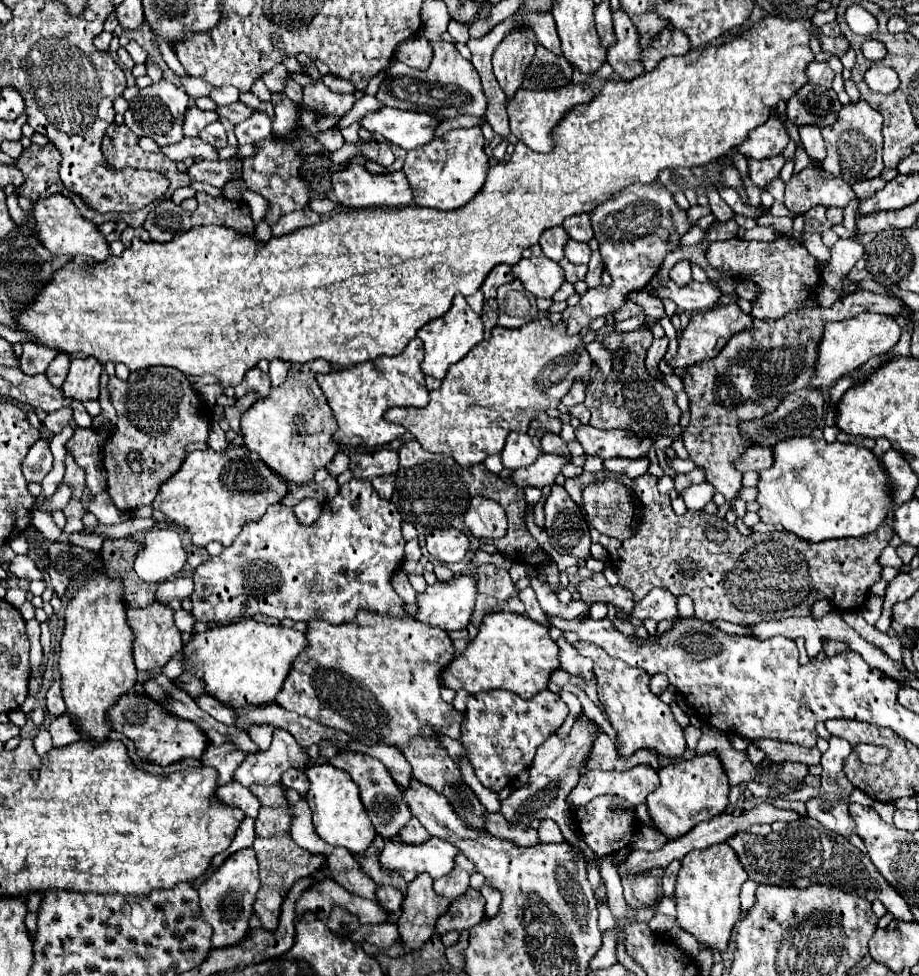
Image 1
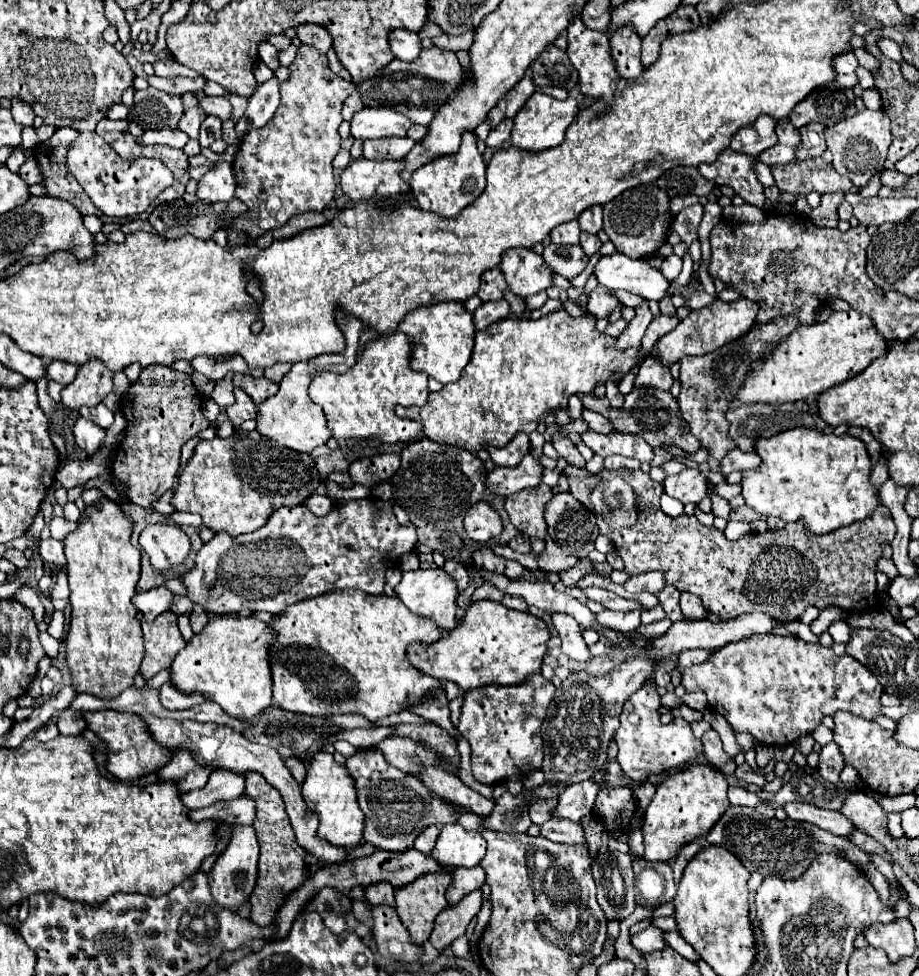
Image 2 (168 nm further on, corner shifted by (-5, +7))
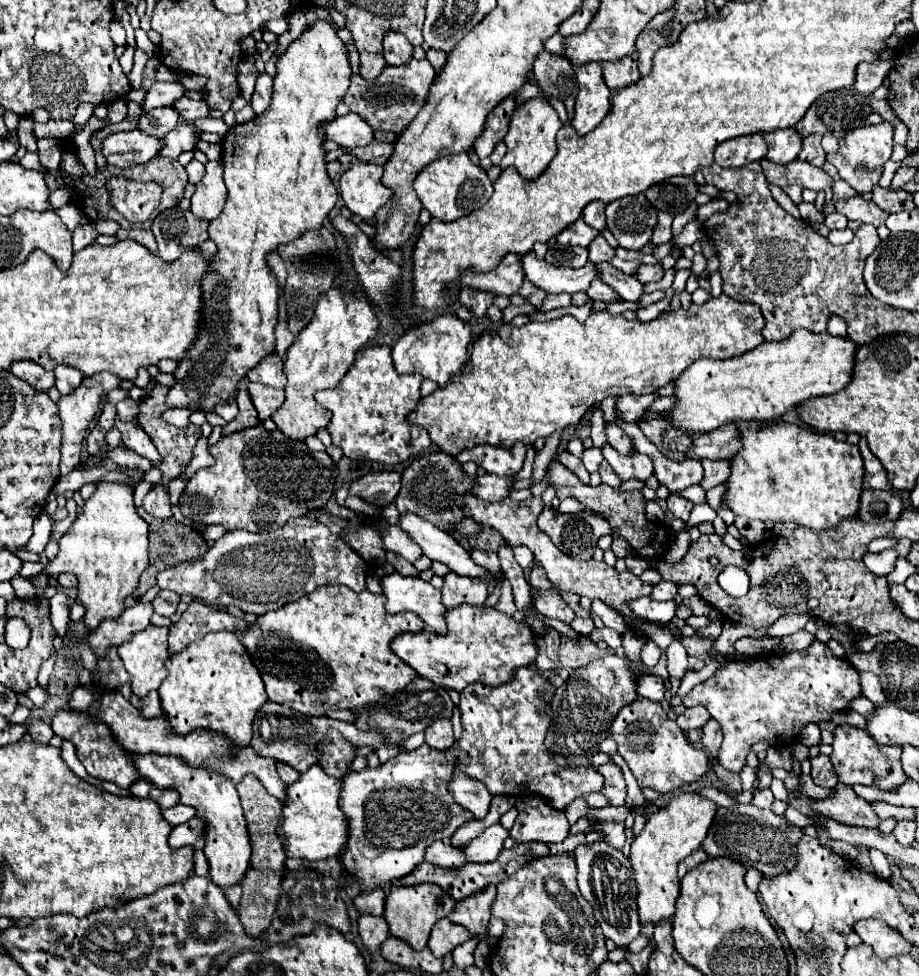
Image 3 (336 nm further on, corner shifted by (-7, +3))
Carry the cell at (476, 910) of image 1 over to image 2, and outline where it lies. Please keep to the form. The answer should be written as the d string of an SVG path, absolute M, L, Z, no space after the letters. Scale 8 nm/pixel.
M481 891L479 893L469 893L467 897L463 897L463 901L459 901L459 905L443 909L435 919L435 929L429 937L431 945L437 951L441 951L443 947L451 945L453 939L463 935L469 921L479 913L481 901L483 901Z

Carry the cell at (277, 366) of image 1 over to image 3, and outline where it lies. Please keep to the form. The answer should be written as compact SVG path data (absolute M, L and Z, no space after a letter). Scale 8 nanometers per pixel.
M277 355L267 357L261 361L261 365L253 367L247 375L249 381L269 385L269 387L285 387L285 373L283 372L284 361L281 361Z

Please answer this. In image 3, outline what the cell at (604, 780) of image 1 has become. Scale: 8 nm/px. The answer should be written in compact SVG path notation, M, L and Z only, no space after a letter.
M527 795L515 803L519 811L511 829L511 837L521 843L559 843L569 833L569 823L563 813L553 811L541 797Z

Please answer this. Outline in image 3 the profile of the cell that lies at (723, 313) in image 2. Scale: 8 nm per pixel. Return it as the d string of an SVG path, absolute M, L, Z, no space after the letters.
M725 295L717 299L711 297L705 305L691 305L689 309L681 307L673 313L661 313L649 323L627 321L623 315L613 317L609 311L591 313L585 323L579 323L571 315L545 323L529 321L523 327L507 323L495 331L485 331L477 341L473 341L463 373L457 375L451 385L443 389L439 387L431 395L421 397L407 421L427 427L431 441L447 455L457 455L483 443L491 443L501 449L511 449L517 441L533 445L537 437L549 437L553 431L579 425L581 417L609 395L653 393L675 381L701 357L729 359L755 349L763 343L761 329L763 315L757 305L735 301Z

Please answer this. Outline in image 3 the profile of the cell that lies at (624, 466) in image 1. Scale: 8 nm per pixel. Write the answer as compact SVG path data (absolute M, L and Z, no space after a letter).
M605 459L601 461L599 475L601 475L601 481L603 481L603 483L607 483L609 487L619 487L619 485L621 485L621 479L613 473L613 469L607 465L607 461L605 461Z

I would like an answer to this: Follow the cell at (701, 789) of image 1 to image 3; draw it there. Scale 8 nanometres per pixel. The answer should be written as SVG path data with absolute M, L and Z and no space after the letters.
M683 793L669 801L665 809L651 815L631 845L631 869L637 881L637 907L641 925L659 925L663 919L671 919L675 913L675 901L681 893L677 863L701 847L705 833L713 821L717 805L703 799L697 793Z

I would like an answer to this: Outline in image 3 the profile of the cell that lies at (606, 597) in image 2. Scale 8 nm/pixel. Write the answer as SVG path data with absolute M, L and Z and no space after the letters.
M651 597L635 599L629 603L629 607L635 615L649 619L649 621L657 621L657 623L669 623L677 611L677 603L673 599L661 603L661 601L653 601Z

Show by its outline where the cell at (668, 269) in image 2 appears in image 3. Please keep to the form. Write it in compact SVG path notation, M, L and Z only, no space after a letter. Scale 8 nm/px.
M639 265L635 269L635 275L633 275L637 281L641 281L643 285L651 283L651 281L659 281L663 277L663 269L661 265Z

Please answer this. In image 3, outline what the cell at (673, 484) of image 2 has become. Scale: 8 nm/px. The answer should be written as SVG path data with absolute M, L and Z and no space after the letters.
M671 493L671 495L669 495L669 499L667 499L667 509L669 509L677 519L687 521L687 519L689 519L689 515L691 515L693 503L691 503L691 501L687 501L685 497L679 497L679 495Z

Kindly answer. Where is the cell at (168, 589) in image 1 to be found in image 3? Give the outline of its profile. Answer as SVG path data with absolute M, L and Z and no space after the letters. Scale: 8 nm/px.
M135 603L135 607L125 609L121 613L121 617L117 617L117 621L101 621L101 627L97 627L97 633L89 633L87 643L91 647L91 651L101 657L101 653L105 653L105 649L109 649L109 645L119 647L125 641L129 641L129 637L133 637L133 633L143 631L145 627L149 627L149 619L153 615L153 605L147 603Z

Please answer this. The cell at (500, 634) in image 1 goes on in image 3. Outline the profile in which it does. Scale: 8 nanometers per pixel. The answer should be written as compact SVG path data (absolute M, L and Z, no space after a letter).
M459 605L445 613L447 633L437 635L433 631L417 631L417 633L403 633L391 641L391 651L405 661L419 677L433 681L445 689L463 691L467 685L481 681L485 685L501 685L513 677L513 669L521 665L531 665L537 657L537 639L533 633L523 625L523 621L513 621L509 615L493 609L493 607L477 607L477 605Z

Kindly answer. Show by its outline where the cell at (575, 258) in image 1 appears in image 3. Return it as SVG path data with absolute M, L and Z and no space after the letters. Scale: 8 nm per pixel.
M597 235L587 249L589 249L589 261L593 261L593 263L611 261L615 257L615 249L601 235Z

